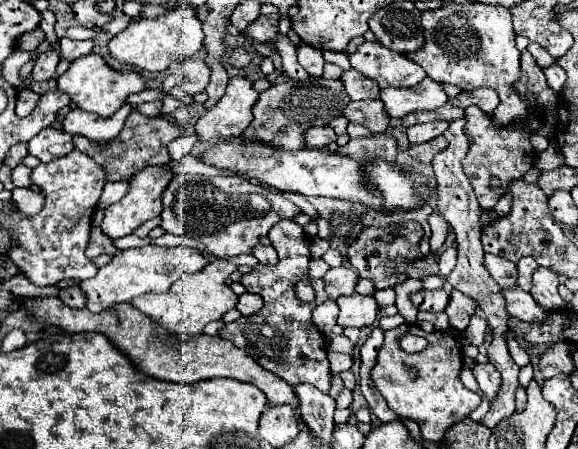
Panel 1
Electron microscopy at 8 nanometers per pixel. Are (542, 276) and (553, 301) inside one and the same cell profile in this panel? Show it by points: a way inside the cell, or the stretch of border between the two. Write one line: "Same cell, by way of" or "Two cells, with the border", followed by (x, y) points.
Same cell, by way of (547, 294)

